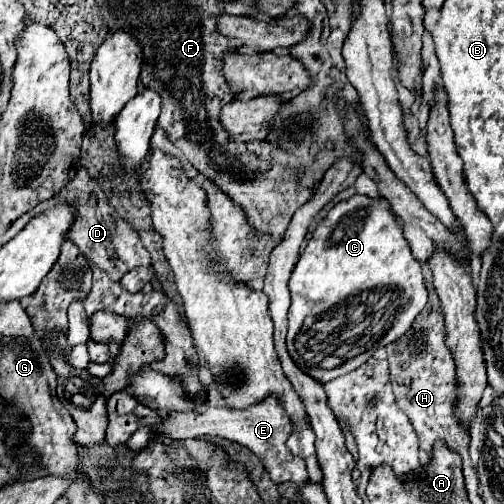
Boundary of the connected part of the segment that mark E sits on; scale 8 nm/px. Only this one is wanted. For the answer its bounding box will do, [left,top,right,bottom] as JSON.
[164,397,308,483]

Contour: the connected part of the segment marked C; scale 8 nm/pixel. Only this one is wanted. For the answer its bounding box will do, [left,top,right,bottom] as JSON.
[286,195,428,383]

